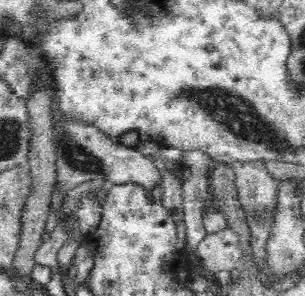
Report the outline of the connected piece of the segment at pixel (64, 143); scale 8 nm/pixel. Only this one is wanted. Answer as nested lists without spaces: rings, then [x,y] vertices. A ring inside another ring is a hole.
[[[62,110],[54,112],[51,118],[53,126],[53,141],[55,142],[55,155],[57,166],[57,183],[60,183],[58,190],[53,190],[51,196],[51,208],[58,210],[61,207],[65,194],[68,189],[74,188],[76,185],[94,179],[108,179],[113,183],[135,182],[146,187],[148,194],[156,186],[160,186],[161,175],[159,164],[152,158],[136,151],[133,147],[122,145],[118,139],[108,136],[102,129],[96,125],[78,119],[74,115],[62,114]],[[62,114],[62,118],[58,120],[56,116]]]

